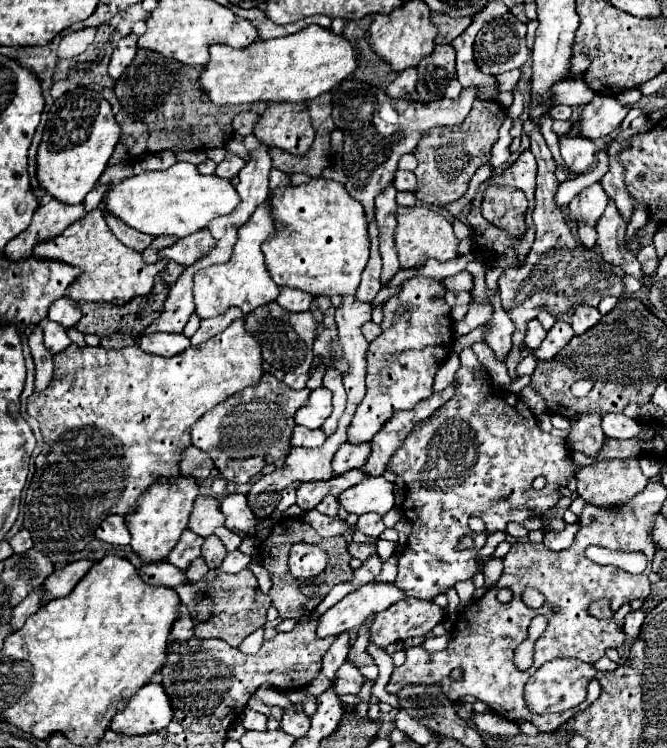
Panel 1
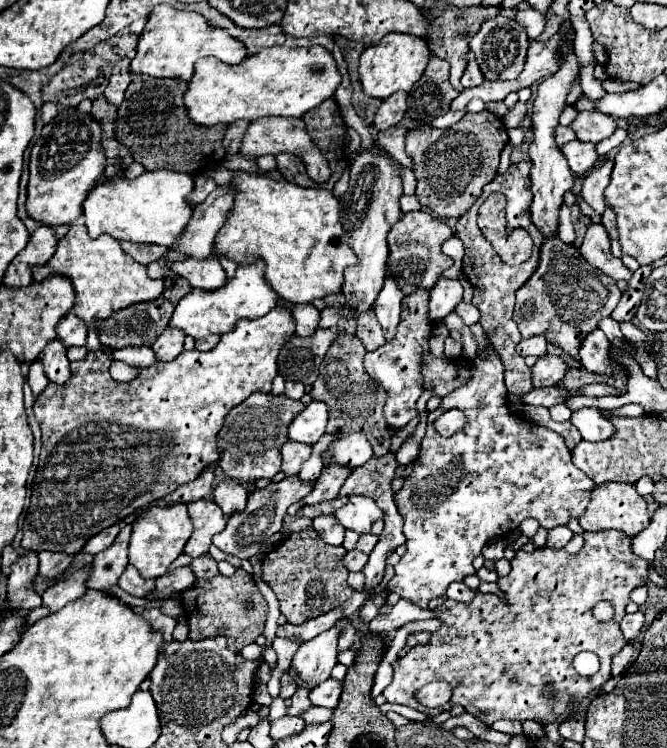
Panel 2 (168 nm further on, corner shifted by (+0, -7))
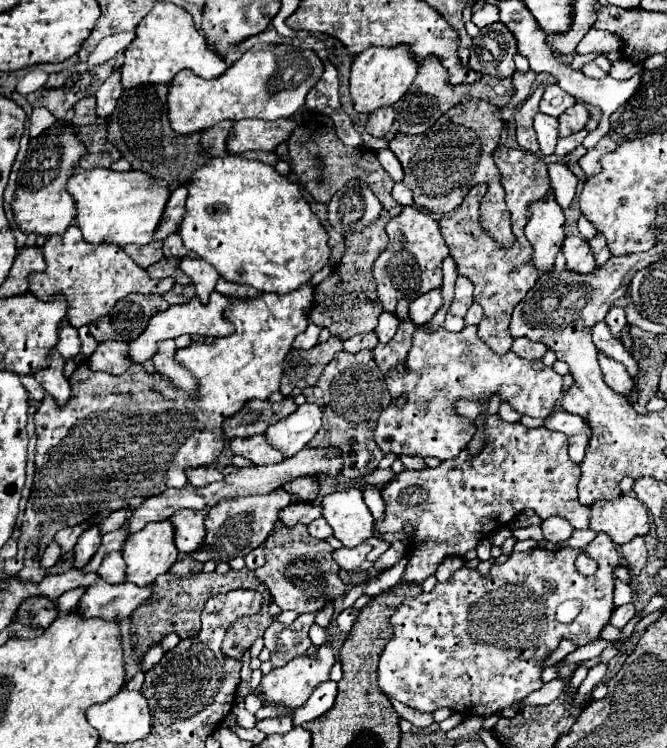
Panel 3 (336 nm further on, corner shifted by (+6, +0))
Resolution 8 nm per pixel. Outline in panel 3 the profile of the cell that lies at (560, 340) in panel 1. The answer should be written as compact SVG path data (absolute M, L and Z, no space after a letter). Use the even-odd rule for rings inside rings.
M419 326L413 332L413 348L407 354L407 362L397 364L391 372L385 374L387 388L393 396L391 404L381 412L377 426L375 426L375 442L383 450L383 454L391 452L397 458L403 454L409 456L435 456L441 460L455 458L459 452L463 452L475 434L475 424L455 412L455 402L461 398L467 400L483 400L489 402L491 396L499 396L501 402L511 404L519 414L527 414L533 418L547 418L553 408L563 398L563 376L559 376L553 368L547 368L543 362L533 362L515 356L515 352L507 354L495 354L479 336L475 326L465 326L461 332L449 332L445 328L429 330L427 326ZM405 394L405 404L397 406L397 398Z

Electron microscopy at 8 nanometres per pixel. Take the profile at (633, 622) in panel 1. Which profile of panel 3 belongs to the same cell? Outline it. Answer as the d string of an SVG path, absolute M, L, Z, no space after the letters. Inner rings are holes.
M633 604L619 606L619 608L615 608L615 612L613 612L613 616L611 616L611 624L617 626L617 628L623 628L633 616L635 616L635 606L633 606Z

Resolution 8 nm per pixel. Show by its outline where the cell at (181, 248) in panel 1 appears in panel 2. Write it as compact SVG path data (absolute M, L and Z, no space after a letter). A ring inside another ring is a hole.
M209 255L205 259L183 259L183 261L175 261L169 265L173 273L185 277L191 287L199 287L199 289L217 289L227 281L227 275L221 267L221 263Z

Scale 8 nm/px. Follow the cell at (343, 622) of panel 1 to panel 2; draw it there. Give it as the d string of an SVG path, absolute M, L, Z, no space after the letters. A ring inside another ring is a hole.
M339 619L329 631L317 635L309 643L303 643L293 657L289 673L293 675L295 683L305 689L313 689L325 679L331 677L331 669L337 663L337 639L345 625L351 619Z

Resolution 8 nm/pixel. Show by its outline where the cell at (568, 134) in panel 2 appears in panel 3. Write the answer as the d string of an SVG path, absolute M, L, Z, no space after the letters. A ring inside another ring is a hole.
M537 112L533 118L533 128L537 132L537 140L539 140L539 148L541 154L553 154L555 144L557 144L557 118L547 116L543 112Z

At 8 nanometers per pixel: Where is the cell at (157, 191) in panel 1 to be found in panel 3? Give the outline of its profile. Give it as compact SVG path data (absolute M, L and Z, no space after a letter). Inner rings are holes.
M93 168L93 170L77 170L67 182L67 192L75 200L77 208L77 228L83 232L83 238L91 244L149 244L153 240L153 232L159 224L159 218L165 210L165 202L169 200L165 182L151 180L145 172L115 172L111 168Z

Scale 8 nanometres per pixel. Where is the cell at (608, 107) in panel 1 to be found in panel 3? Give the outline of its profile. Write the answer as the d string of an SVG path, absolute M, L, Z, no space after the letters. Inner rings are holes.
M575 104L569 110L565 110L557 120L559 120L559 136L569 136L569 134L585 128L585 124L589 120L589 112L583 104Z

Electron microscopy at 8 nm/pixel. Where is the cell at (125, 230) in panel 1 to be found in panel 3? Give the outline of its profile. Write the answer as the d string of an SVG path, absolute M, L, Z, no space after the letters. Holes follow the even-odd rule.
M151 242L145 246L137 246L137 244L129 244L123 250L127 252L127 256L133 258L135 264L139 264L141 268L149 268L151 264L155 264L157 260L163 260L163 250L161 250L163 242Z

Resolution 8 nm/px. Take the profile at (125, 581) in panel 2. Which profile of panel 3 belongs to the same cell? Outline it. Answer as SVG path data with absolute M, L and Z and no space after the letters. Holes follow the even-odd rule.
M109 552L109 554L103 558L97 574L99 574L105 582L109 582L109 584L119 584L119 582L123 582L123 578L125 578L125 562L123 562L121 552Z

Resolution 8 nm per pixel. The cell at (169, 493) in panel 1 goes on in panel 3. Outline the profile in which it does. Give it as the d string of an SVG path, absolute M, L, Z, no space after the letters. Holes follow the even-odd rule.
M163 520L163 522L151 522L147 524L143 530L131 534L123 546L123 558L125 558L125 564L127 564L127 570L125 570L125 582L131 582L131 584L137 584L137 586L149 586L155 582L155 578L159 574L165 574L177 560L179 556L179 550L175 548L173 544L173 528L171 528L171 522L169 520Z

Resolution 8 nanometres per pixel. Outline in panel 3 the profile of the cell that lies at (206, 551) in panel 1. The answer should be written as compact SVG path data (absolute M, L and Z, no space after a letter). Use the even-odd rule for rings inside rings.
M185 556L185 558L181 558L181 560L177 560L177 562L173 564L171 572L173 572L175 576L191 576L191 574L201 572L201 568L203 568L201 562L197 562L197 560Z

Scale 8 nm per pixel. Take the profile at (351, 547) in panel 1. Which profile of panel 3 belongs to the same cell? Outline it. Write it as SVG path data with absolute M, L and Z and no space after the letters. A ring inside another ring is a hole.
M359 544L359 546L355 546L355 548L339 548L339 550L335 550L333 552L333 560L341 566L341 568L355 568L355 570L359 570L359 566L365 562L365 558L367 558L367 554L373 550L373 546L371 544Z

